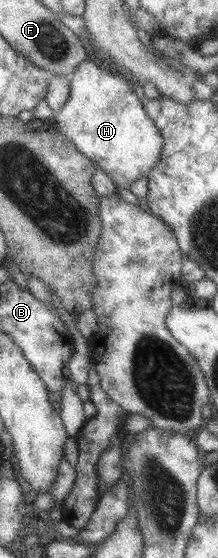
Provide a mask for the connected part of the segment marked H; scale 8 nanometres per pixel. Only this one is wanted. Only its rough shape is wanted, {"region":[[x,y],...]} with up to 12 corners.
{"region":[[95,58],[54,119],[122,188],[165,138],[133,82]]}

